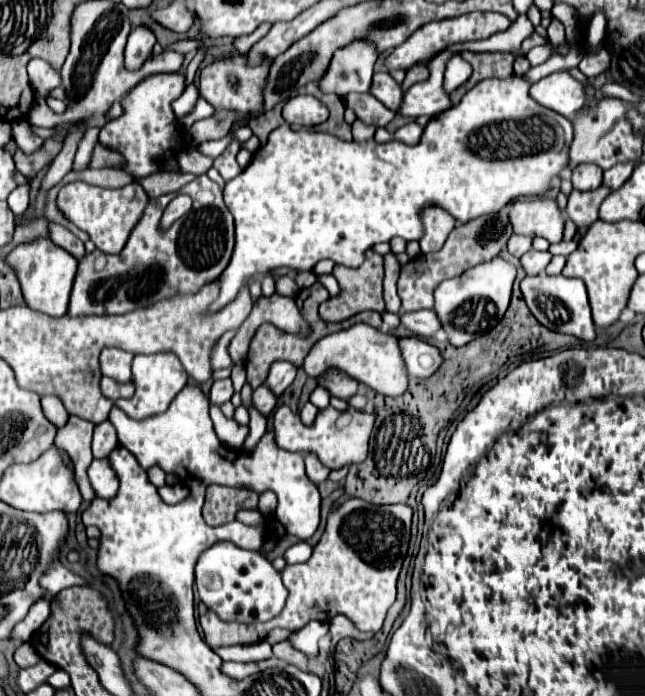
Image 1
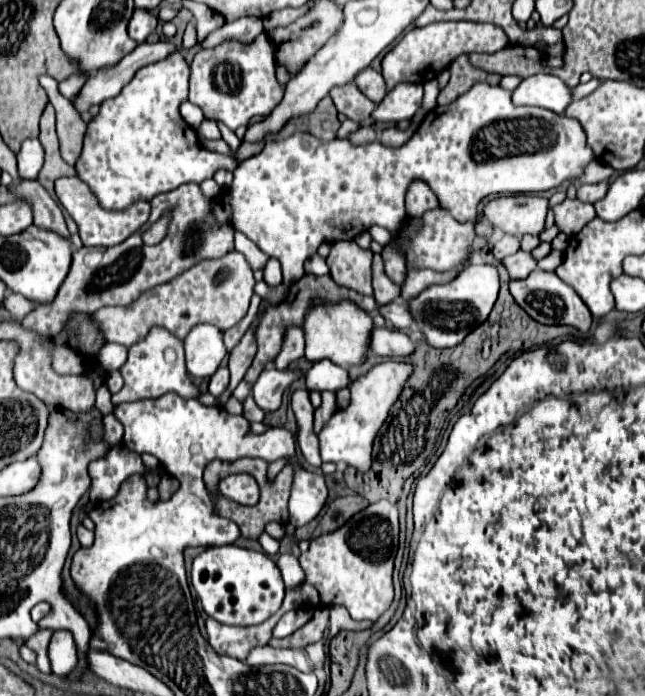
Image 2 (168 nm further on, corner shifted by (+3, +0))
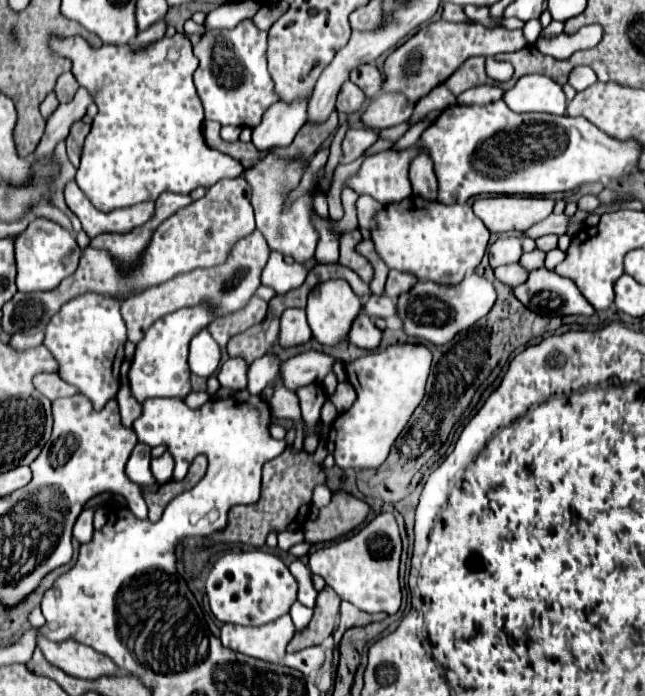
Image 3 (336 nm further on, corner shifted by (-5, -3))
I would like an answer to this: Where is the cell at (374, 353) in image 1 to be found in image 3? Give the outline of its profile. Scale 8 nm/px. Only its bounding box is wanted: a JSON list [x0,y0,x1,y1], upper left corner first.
[306,280,362,348]

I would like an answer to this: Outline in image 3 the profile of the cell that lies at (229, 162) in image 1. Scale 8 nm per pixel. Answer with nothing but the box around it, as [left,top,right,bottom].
[194,20,278,128]

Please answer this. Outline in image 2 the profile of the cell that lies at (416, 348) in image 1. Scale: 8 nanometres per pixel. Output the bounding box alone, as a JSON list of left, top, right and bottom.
[370,327,414,357]

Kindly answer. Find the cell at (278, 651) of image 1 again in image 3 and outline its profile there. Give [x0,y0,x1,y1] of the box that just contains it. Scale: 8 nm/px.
[288,586,342,652]

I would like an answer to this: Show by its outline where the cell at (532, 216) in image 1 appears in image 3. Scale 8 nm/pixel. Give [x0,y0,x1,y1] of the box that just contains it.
[474,196,554,232]

